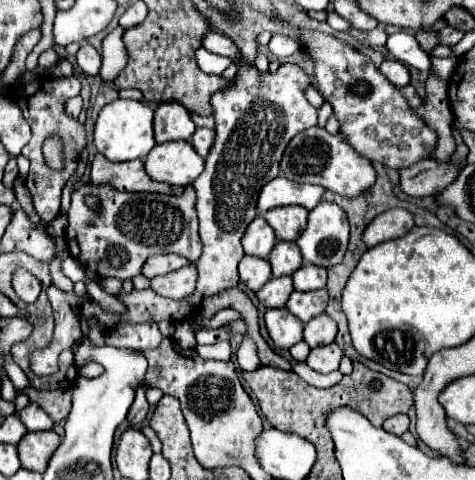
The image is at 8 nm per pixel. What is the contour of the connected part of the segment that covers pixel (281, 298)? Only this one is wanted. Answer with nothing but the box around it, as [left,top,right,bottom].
[257,276,293,308]

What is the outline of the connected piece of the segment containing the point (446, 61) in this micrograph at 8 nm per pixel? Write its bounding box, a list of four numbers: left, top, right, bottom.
[433,56,457,80]

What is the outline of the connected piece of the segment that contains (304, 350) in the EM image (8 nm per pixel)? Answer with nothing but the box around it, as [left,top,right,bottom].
[289,342,311,362]

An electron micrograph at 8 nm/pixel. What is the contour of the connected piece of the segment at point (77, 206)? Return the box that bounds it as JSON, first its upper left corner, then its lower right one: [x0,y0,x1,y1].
[65,184,201,280]

